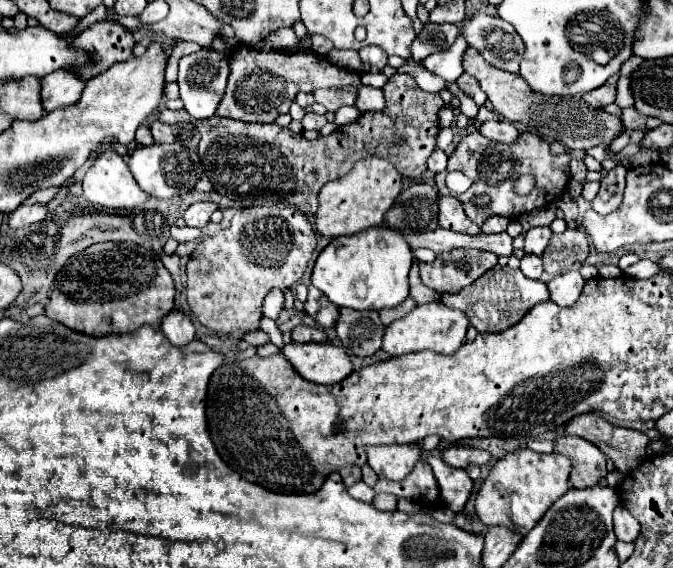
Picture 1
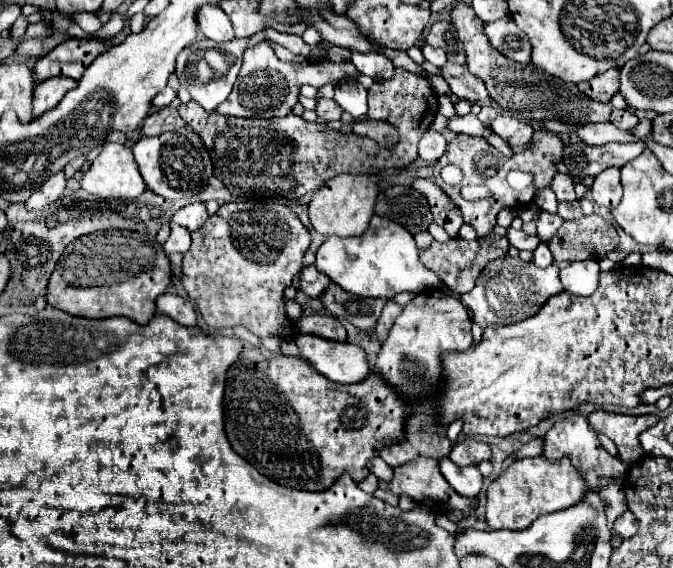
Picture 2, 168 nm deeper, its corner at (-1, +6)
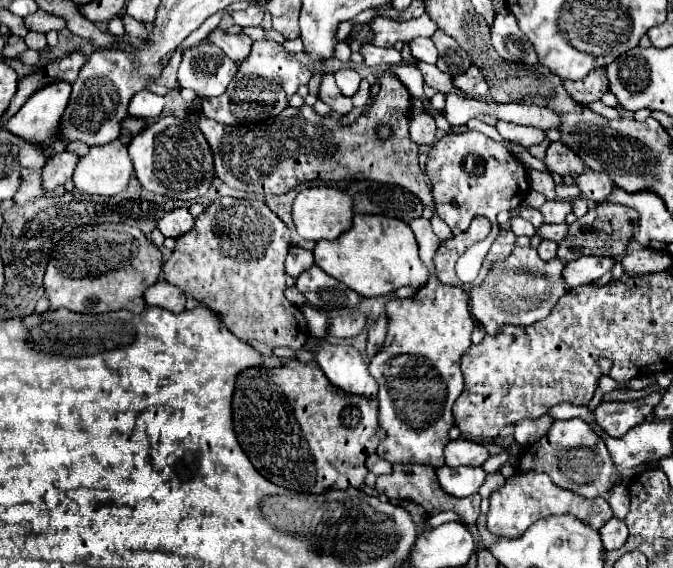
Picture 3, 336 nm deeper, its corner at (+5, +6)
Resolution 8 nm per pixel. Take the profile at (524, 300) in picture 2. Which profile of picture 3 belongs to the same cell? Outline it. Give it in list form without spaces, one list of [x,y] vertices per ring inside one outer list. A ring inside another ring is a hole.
[[[516,248],[512,252],[510,258],[506,258],[506,270],[504,264],[496,264],[490,274],[486,276],[486,280],[478,286],[474,286],[470,290],[470,312],[472,316],[484,324],[486,332],[498,334],[502,330],[502,326],[506,324],[514,324],[514,326],[524,326],[536,320],[542,320],[550,314],[550,310],[554,308],[554,304],[558,302],[560,296],[564,296],[568,292],[568,284],[562,278],[562,270],[564,270],[564,262],[554,258],[554,260],[536,260],[536,248]],[[542,276],[552,278],[554,286],[550,286],[552,290],[546,292],[546,288],[542,288]]]

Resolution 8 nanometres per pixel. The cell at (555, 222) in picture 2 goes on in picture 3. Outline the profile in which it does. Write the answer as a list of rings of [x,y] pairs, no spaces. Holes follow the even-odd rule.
[[[546,200],[540,212],[546,218],[546,224],[558,224],[564,222],[566,216],[572,212],[572,202],[568,200]]]

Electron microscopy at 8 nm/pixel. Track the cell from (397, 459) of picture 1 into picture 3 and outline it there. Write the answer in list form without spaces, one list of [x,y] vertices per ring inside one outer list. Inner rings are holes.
[[[420,216],[410,222],[410,228],[418,240],[420,258],[426,262],[426,266],[430,270],[430,278],[412,298],[406,298],[406,300],[396,298],[396,300],[388,302],[388,306],[386,306],[386,314],[390,320],[386,342],[368,366],[370,374],[376,378],[376,382],[380,386],[378,420],[380,420],[380,426],[386,430],[386,440],[380,442],[376,452],[380,458],[384,458],[392,464],[396,464],[396,462],[414,464],[416,462],[416,464],[430,466],[430,468],[440,468],[440,466],[444,466],[444,448],[450,442],[448,430],[454,426],[452,406],[454,406],[456,398],[460,396],[460,392],[464,390],[460,358],[472,344],[470,334],[472,334],[474,322],[472,322],[472,314],[470,314],[470,306],[468,306],[468,300],[470,300],[468,292],[458,286],[444,286],[434,274],[432,258],[440,246],[440,240],[432,232],[430,220]]]

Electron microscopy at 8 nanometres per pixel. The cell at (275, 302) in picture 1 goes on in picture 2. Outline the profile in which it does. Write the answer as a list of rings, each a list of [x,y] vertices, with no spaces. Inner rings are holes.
[[[284,296],[284,306],[286,306],[286,316],[288,316],[288,320],[290,320],[290,322],[296,322],[296,320],[300,318],[300,314],[302,314],[300,304],[298,304],[296,300]]]

